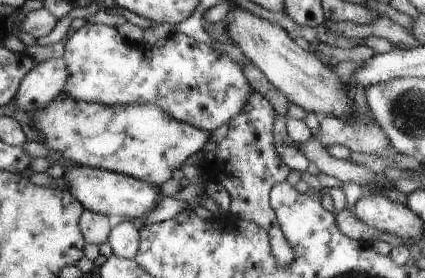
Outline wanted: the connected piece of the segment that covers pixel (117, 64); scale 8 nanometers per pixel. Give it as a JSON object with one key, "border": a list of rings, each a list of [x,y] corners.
{"border":[[[86,23],[66,39],[63,58],[67,60],[70,72],[63,94],[72,94],[76,102],[104,102],[104,106],[128,106],[136,102],[150,102],[163,107],[178,122],[188,123],[208,132],[218,129],[234,118],[247,104],[254,91],[244,76],[243,68],[229,56],[222,55],[208,44],[199,43],[178,32],[167,34],[166,44],[156,48],[145,42],[134,44],[128,38],[122,38],[116,27]]]}

